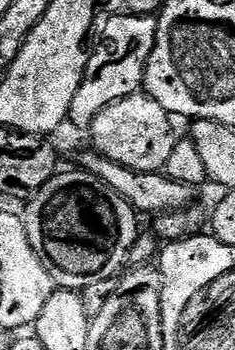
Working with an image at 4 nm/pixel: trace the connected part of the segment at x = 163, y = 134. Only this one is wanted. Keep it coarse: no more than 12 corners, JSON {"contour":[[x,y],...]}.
{"contour":[[138,93],[93,120],[94,149],[134,170],[162,171],[172,115]]}

